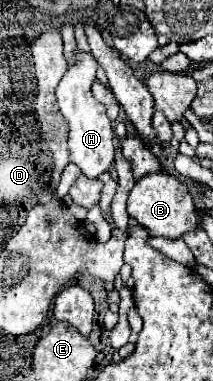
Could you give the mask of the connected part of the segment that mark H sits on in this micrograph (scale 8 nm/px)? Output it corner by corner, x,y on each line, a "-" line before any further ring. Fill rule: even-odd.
76,51
76,65
68,67
64,79
60,81
60,85
56,89
60,111
62,111
64,119
70,123
70,139
68,139
68,147
72,153
70,161
74,165
78,165
86,177
100,177
102,173
110,171
112,163
114,163
112,121
108,119
104,105
98,103
90,91
90,87
96,79
96,69
98,69
98,61
92,57
92,53

